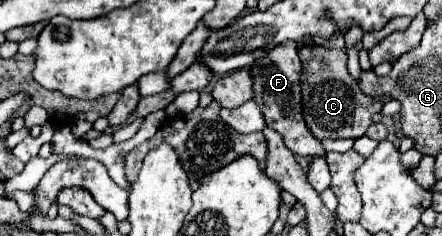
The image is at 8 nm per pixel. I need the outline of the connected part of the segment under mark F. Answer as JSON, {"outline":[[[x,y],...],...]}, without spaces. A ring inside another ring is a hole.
{"outline":[[[287,41],[287,43],[281,43],[277,47],[269,49],[269,53],[265,53],[265,57],[261,57],[261,61],[255,61],[249,67],[249,73],[253,77],[253,101],[257,101],[267,127],[275,129],[283,137],[285,145],[295,155],[303,155],[309,163],[315,157],[325,155],[321,141],[317,137],[313,137],[313,133],[309,131],[309,127],[305,125],[305,119],[303,119],[301,59],[297,55],[297,43]]]}

